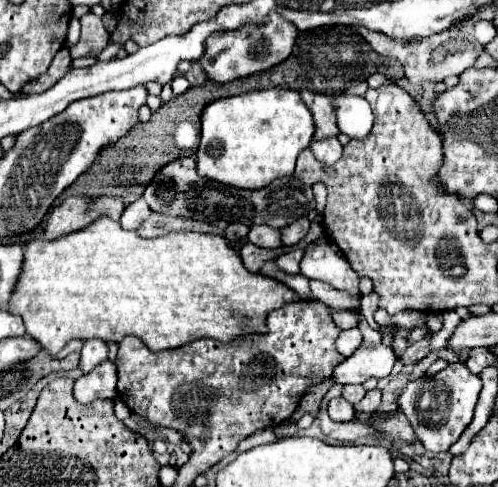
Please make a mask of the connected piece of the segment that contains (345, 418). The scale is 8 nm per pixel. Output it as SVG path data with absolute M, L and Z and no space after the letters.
M339 396L339 398L333 398L329 402L329 416L335 422L349 422L349 420L353 420L355 410L353 410L353 406L349 402L345 402L345 398Z

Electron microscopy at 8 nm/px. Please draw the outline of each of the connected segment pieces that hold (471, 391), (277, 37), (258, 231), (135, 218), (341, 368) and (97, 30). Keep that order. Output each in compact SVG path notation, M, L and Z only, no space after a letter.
M453 362L433 378L421 376L409 382L399 392L397 404L409 418L417 440L429 452L445 452L453 442L459 440L461 432L473 420L473 410L477 406L479 392L481 392L481 378L469 372L469 368L463 362Z
M271 14L271 18L267 18L263 26L241 26L239 30L231 30L227 34L215 34L215 38L207 38L207 50L197 64L201 64L209 80L219 84L263 74L271 70L271 66L277 66L279 62L289 58L297 36L299 30L295 30L291 22L279 18L279 14Z
M253 226L247 238L251 244L259 248L279 248L281 246L281 232L269 226Z
M135 200L133 204L129 204L123 212L123 216L119 218L119 224L125 228L125 230L137 230L145 220L147 216L151 214L149 206L143 202L143 200Z
M379 344L375 348L359 348L351 358L341 362L331 378L335 384L363 384L369 378L385 378L391 374L395 354L391 348Z
M85 14L81 18L81 40L71 46L71 58L83 58L83 56L99 56L99 52L107 46L109 32L105 30L103 22L95 14Z

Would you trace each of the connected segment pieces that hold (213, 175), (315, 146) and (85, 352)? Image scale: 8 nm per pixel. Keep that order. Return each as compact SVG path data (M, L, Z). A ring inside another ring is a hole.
M269 88L221 98L207 104L201 114L197 172L227 186L257 190L279 176L291 176L299 152L311 144L313 134L313 116L295 90Z
M335 136L311 144L311 152L323 164L335 164L341 158L341 150L343 150L343 146L339 144L339 140Z
M85 340L83 350L81 350L81 364L79 364L79 368L87 374L97 364L107 360L107 354L109 354L109 348L107 348L107 344L103 340Z

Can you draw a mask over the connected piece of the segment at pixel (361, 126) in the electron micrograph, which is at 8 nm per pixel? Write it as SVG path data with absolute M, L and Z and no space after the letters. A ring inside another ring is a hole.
M337 94L333 100L339 130L349 138L365 138L373 126L373 112L369 102L361 96L347 94Z

